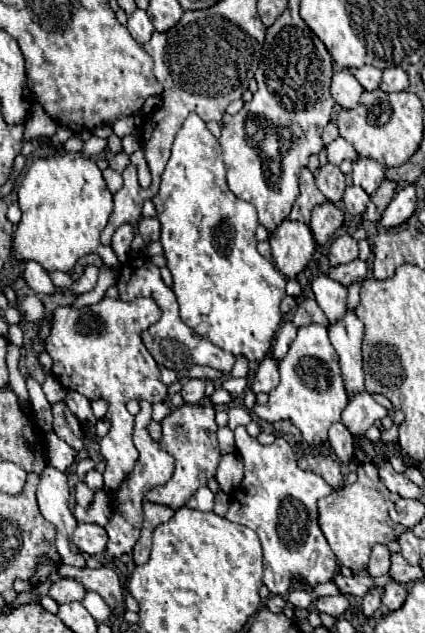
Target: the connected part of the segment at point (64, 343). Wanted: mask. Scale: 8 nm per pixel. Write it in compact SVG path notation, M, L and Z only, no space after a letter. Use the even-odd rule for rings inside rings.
M103 298L101 302L79 310L61 306L53 312L53 328L45 344L47 354L53 358L53 374L67 390L75 390L89 400L103 398L109 406L105 414L109 434L99 442L101 454L107 462L103 476L109 498L115 496L115 488L119 488L127 472L131 472L139 456L132 438L134 417L125 404L131 398L161 402L165 395L167 397L167 386L160 380L159 366L139 336L139 332L147 330L155 320L159 320L159 308L147 298L135 298L131 302Z

